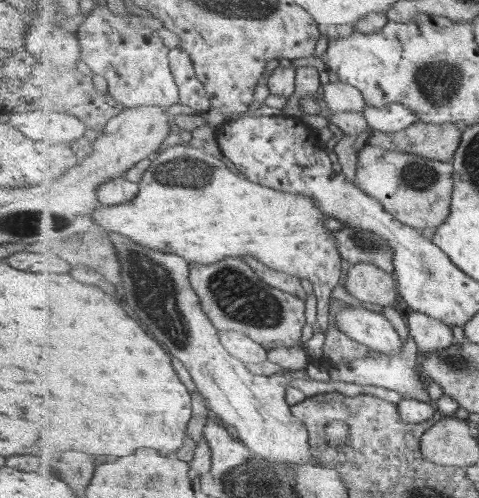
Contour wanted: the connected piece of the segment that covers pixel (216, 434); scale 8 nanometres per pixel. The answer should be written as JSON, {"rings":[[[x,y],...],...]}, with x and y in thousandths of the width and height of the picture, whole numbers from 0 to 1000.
{"rings":[[[432,847],[424,859],[424,880],[443,904],[443,944],[436,952],[449,962],[466,960],[499,932],[534,924],[532,910],[514,890],[505,884],[486,884],[468,853]]]}

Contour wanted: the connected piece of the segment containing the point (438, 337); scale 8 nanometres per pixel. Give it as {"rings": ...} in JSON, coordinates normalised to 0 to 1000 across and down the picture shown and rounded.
{"rings":[[[881,627],[852,633],[852,663],[873,695],[875,711],[900,711],[912,703],[929,703],[950,687],[946,663],[937,651],[921,647]]]}

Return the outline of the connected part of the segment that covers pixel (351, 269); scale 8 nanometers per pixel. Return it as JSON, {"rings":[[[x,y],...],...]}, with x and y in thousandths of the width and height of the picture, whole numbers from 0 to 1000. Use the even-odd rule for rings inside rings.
{"rings":[[[764,526],[729,530],[724,542],[720,574],[737,594],[797,616],[827,612],[835,586],[825,586],[825,562],[808,542]]]}

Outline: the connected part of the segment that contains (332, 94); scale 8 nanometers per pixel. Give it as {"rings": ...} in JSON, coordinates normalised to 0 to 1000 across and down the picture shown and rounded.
{"rings":[[[708,161],[685,165],[672,175],[687,227],[741,225],[762,221],[766,215],[762,197],[741,173]]]}

